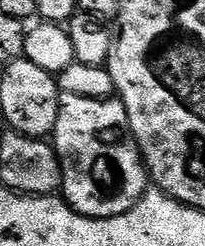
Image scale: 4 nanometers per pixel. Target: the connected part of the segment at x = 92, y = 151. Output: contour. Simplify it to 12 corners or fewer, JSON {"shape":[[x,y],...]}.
{"shape":[[62,93],[52,144],[80,215],[124,215],[146,162],[122,100]]}

